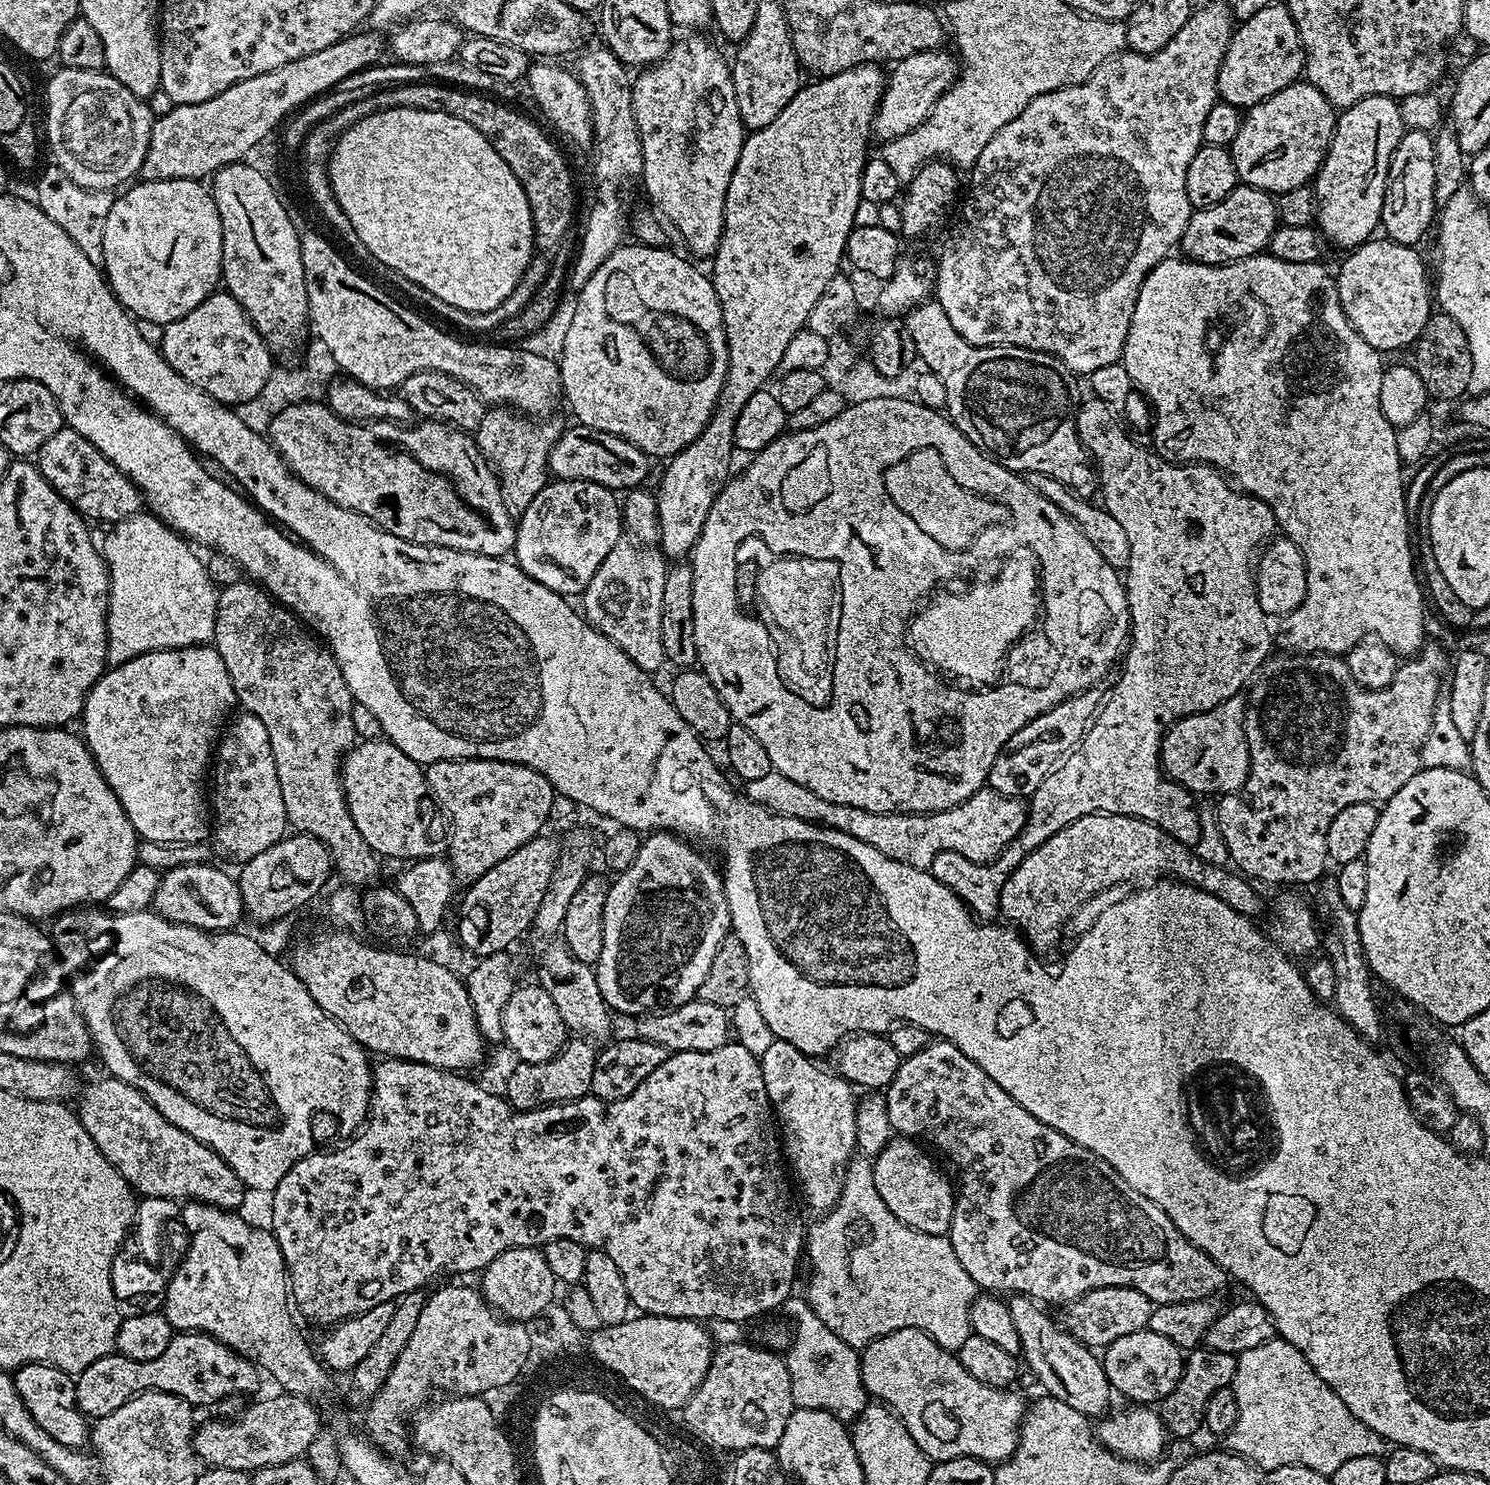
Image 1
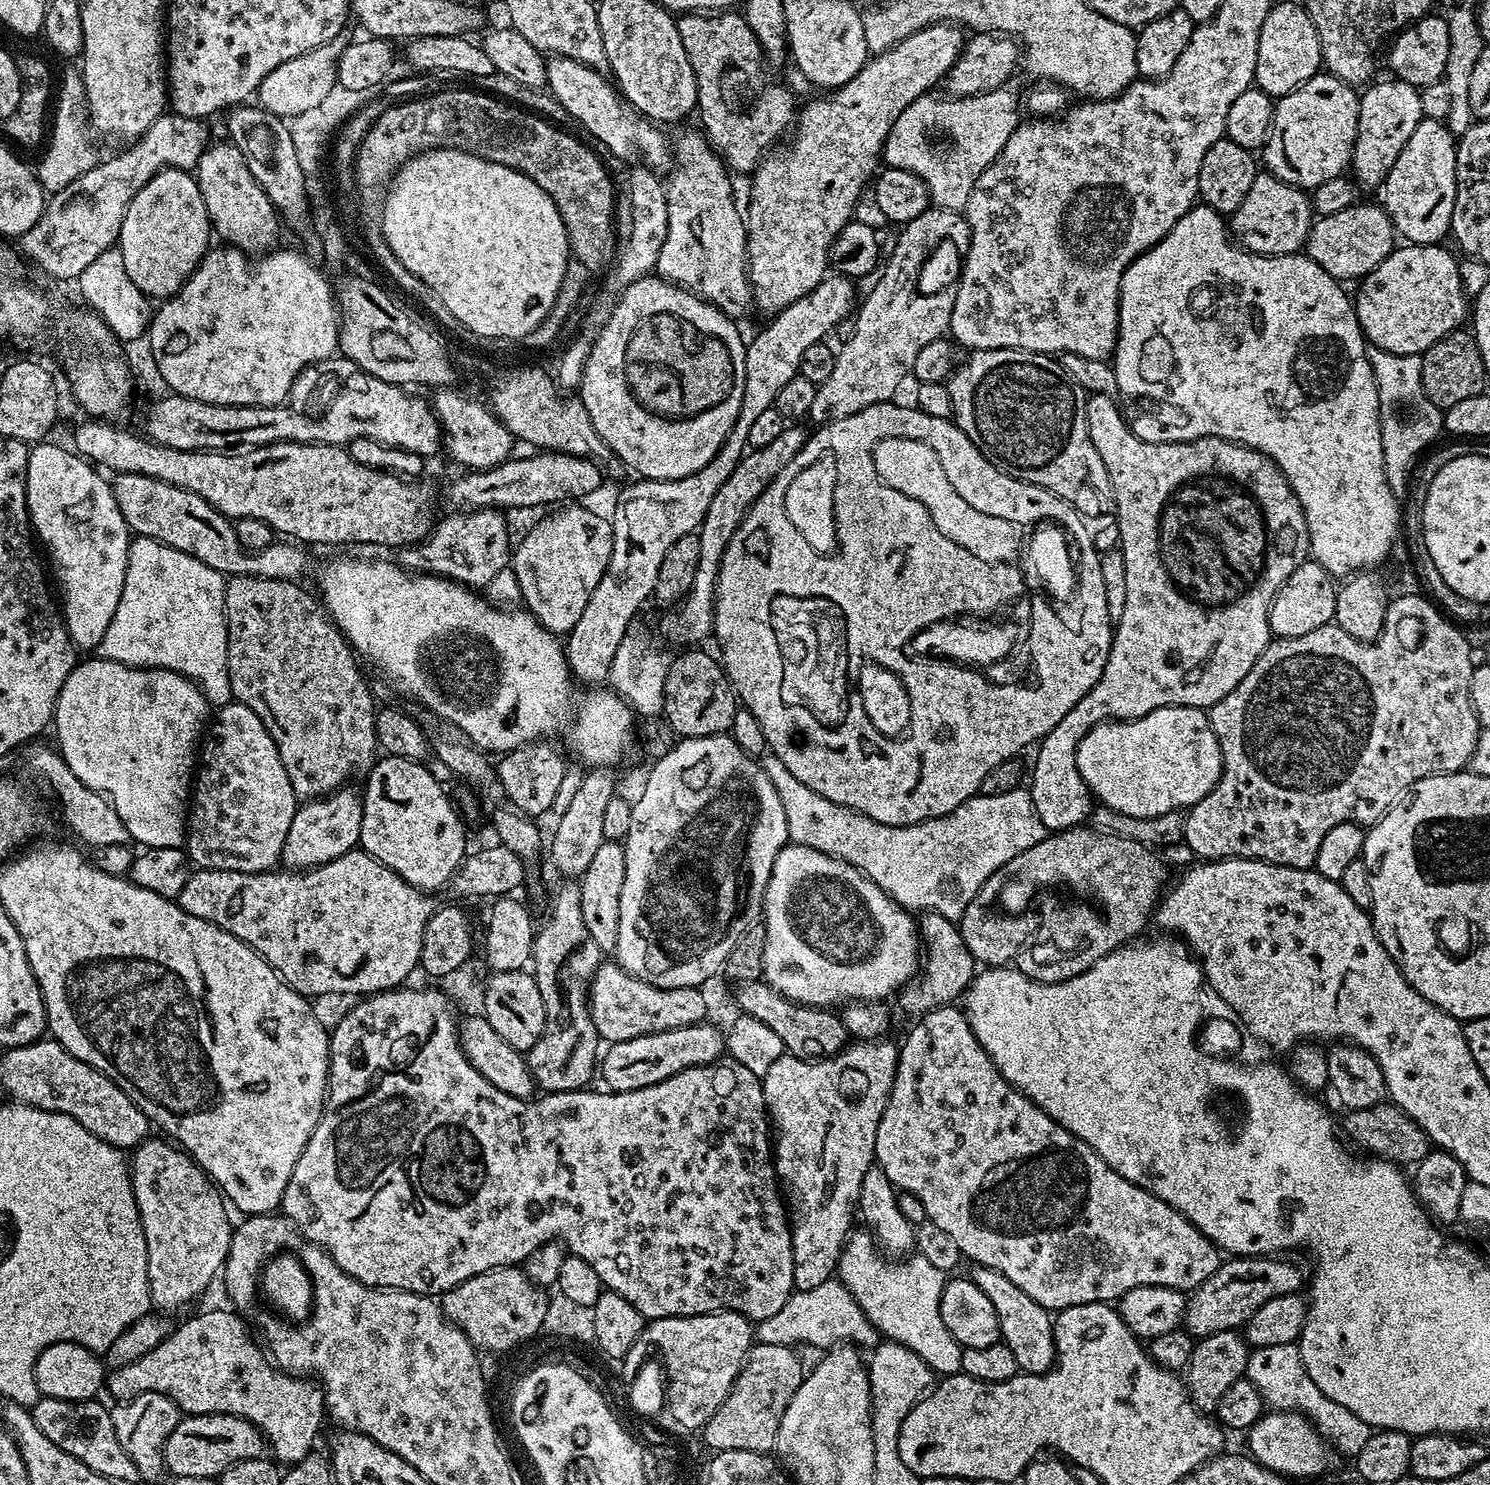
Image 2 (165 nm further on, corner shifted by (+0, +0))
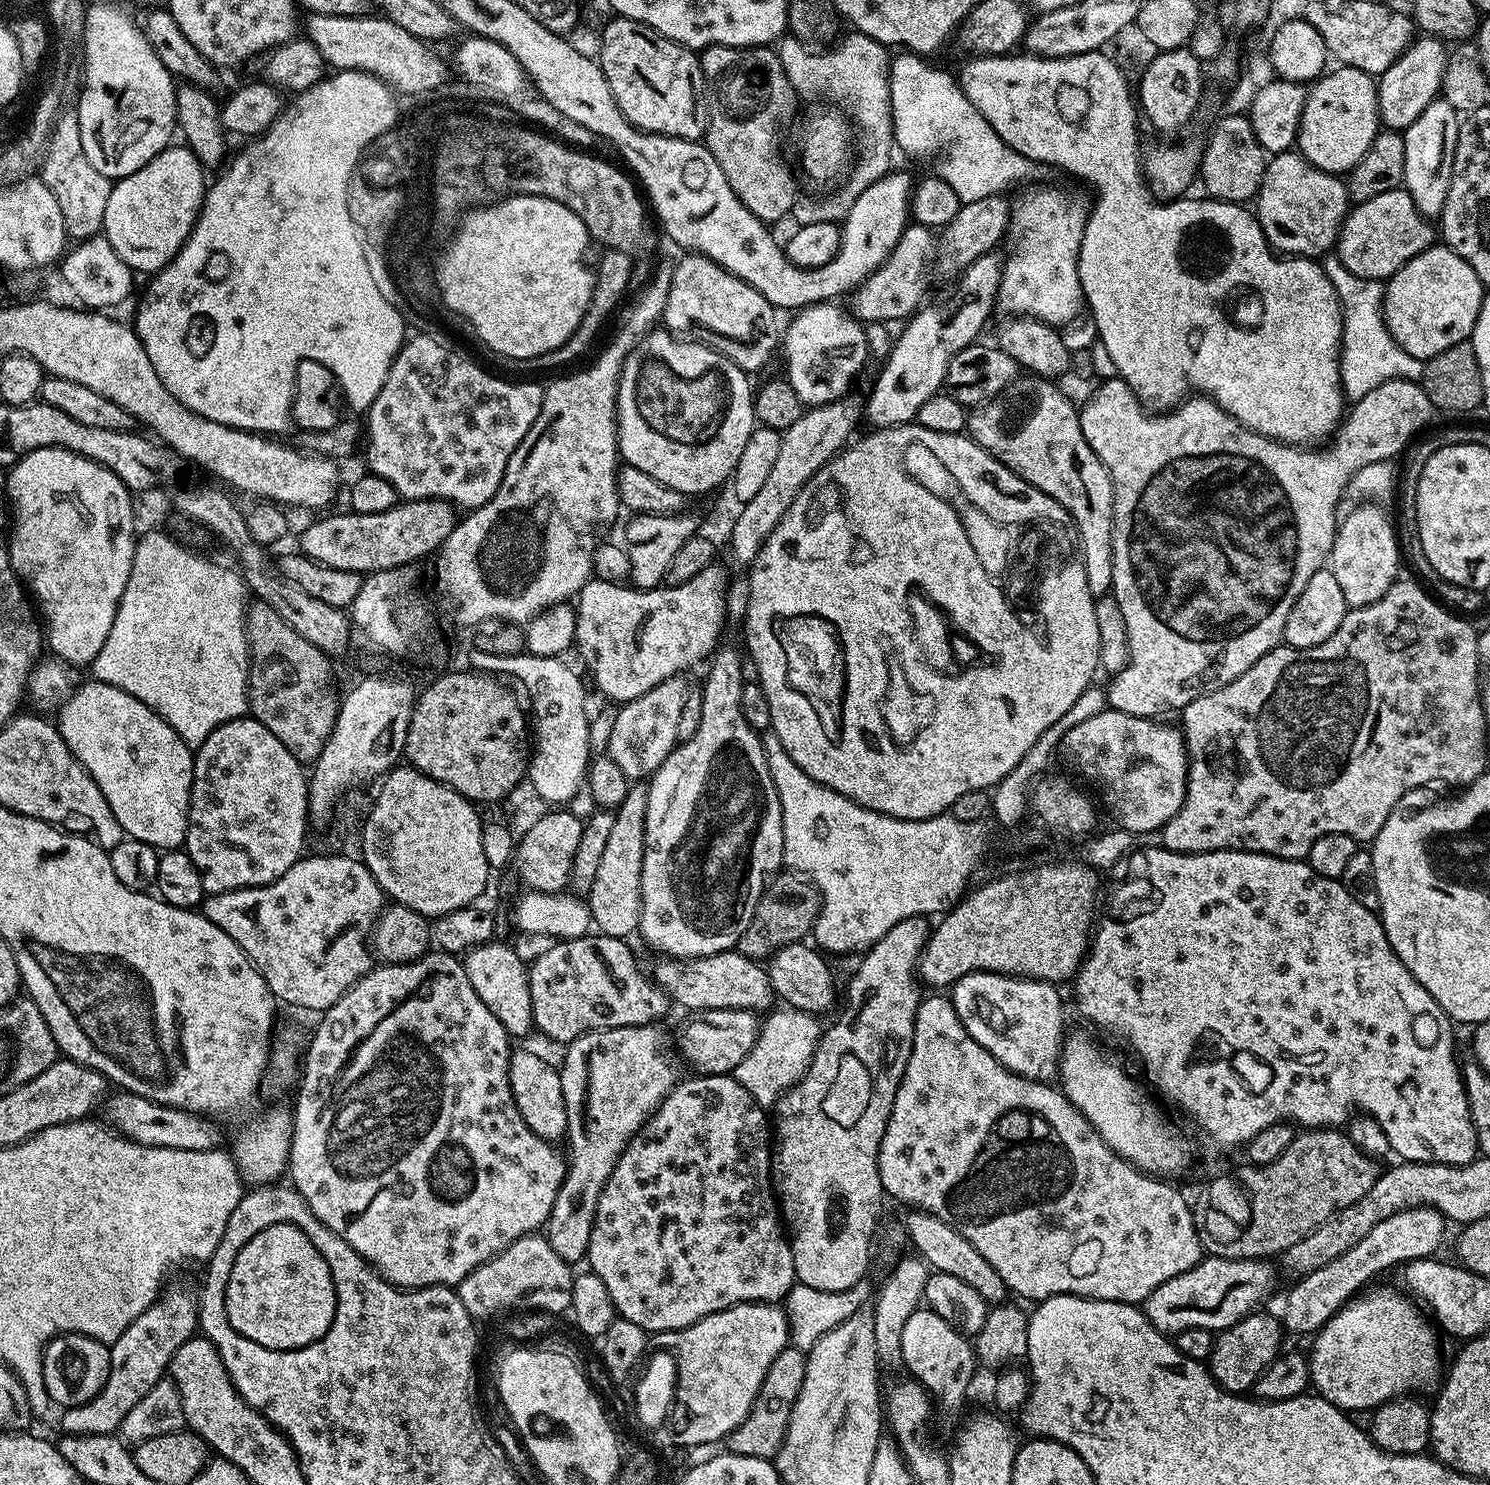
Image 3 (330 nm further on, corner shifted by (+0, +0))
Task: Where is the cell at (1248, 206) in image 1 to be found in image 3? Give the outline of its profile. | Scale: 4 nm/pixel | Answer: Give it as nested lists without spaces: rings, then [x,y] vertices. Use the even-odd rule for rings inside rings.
[[[1296,150],[1275,153],[1265,163],[1264,177],[1254,197],[1255,204],[1256,221],[1262,226],[1269,245],[1277,253],[1287,254],[1292,258],[1320,258],[1331,253],[1335,249],[1336,239],[1340,237],[1344,218],[1350,211],[1347,183],[1337,173],[1318,170],[1318,166],[1314,166]]]

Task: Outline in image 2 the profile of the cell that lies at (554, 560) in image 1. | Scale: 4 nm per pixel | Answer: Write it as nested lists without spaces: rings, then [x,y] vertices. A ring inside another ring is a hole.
[[[568,507],[538,521],[510,556],[510,572],[516,575],[523,607],[553,634],[567,634],[578,622],[586,602],[590,602],[590,594],[594,594],[594,586],[606,574],[612,553],[611,523],[588,508]]]

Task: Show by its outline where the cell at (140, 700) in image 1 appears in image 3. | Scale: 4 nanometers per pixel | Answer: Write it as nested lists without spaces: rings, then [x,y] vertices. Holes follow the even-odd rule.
[[[95,678],[89,679],[89,681],[89,684],[84,684],[81,688],[80,685],[73,687],[68,699],[60,705],[58,709],[60,737],[64,739],[66,746],[74,754],[74,758],[78,758],[80,765],[90,774],[90,778],[94,778],[98,790],[102,790],[102,798],[106,798],[106,802],[110,802],[110,810],[114,810],[114,818],[118,818],[118,826],[122,826],[125,837],[151,844],[157,850],[179,849],[183,845],[188,829],[188,799],[192,793],[193,749],[189,748],[188,743],[162,717],[154,714],[154,710],[150,710],[150,706],[138,702],[138,698],[126,694],[113,684],[107,684]]]

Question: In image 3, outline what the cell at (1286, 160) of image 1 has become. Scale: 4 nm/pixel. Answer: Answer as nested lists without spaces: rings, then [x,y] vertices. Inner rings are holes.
[[[1336,66],[1333,72],[1325,71],[1311,85],[1304,103],[1295,142],[1300,155],[1323,172],[1351,172],[1382,128],[1376,86],[1374,76],[1362,70]]]

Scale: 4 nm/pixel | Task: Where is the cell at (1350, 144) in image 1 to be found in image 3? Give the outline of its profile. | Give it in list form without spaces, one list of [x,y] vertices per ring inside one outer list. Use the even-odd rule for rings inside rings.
[[[1427,34],[1413,39],[1404,53],[1388,69],[1378,76],[1376,86],[1376,97],[1378,98],[1378,110],[1380,111],[1380,122],[1385,129],[1403,130],[1430,106],[1430,102],[1440,96],[1442,86],[1442,74],[1446,74],[1446,62],[1448,61],[1449,49],[1445,41]]]

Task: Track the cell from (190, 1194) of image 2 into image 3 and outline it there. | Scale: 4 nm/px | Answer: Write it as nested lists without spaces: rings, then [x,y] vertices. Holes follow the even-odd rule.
[[[165,1287],[158,1299],[145,1312],[138,1314],[138,1318],[134,1318],[134,1322],[130,1322],[130,1326],[126,1326],[126,1330],[122,1330],[122,1334],[111,1344],[110,1374],[106,1378],[102,1390],[98,1390],[98,1394],[94,1398],[90,1398],[90,1402],[74,1408],[64,1408],[62,1412],[64,1417],[60,1420],[61,1429],[59,1431],[69,1436],[115,1433],[119,1429],[120,1423],[126,1418],[126,1414],[130,1414],[130,1410],[134,1410],[134,1405],[140,1399],[146,1398],[146,1390],[150,1390],[157,1382],[165,1379],[174,1354],[187,1340],[192,1339],[197,1328],[198,1300],[193,1289],[191,1292],[188,1288]]]

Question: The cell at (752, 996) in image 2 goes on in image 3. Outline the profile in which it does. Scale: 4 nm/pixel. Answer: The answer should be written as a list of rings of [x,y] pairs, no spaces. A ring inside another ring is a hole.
[[[729,950],[693,960],[660,958],[657,961],[655,983],[667,992],[669,1001],[676,1003],[677,1000],[684,1008],[697,1008],[700,1014],[710,1010],[746,1010],[764,1014],[773,1007],[774,993],[765,965],[746,958],[741,952]]]

